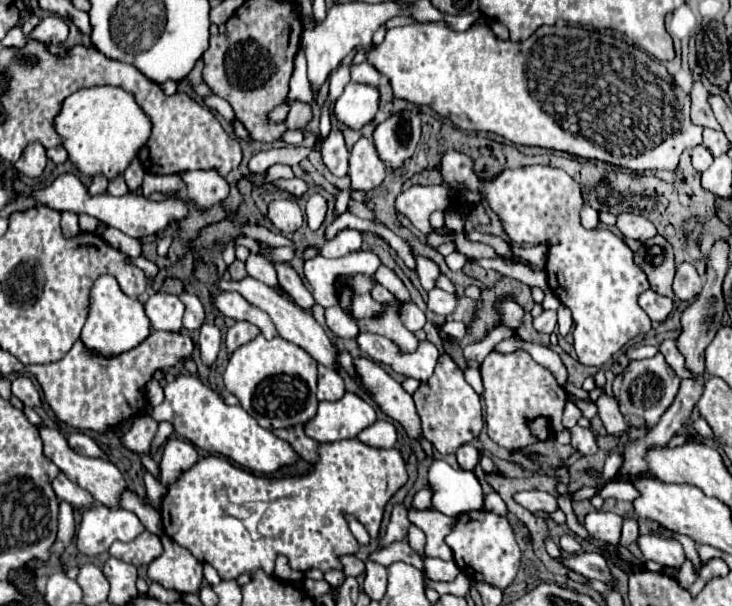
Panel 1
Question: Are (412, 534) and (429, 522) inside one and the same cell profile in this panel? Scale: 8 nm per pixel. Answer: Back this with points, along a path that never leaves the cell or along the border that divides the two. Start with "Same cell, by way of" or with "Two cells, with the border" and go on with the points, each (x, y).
Two cells, with the border (410, 524), (415, 524), (417, 527), (419, 527), (419, 529), (422, 529), (425, 532), (426, 545), (424, 546), (424, 556)

